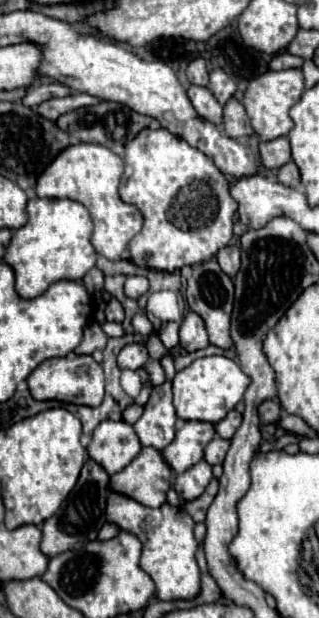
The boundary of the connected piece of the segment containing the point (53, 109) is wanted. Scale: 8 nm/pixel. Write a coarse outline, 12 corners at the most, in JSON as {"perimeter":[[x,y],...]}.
{"perimeter":[[71,93],[39,105],[43,117],[57,117],[101,101],[89,93]]}

